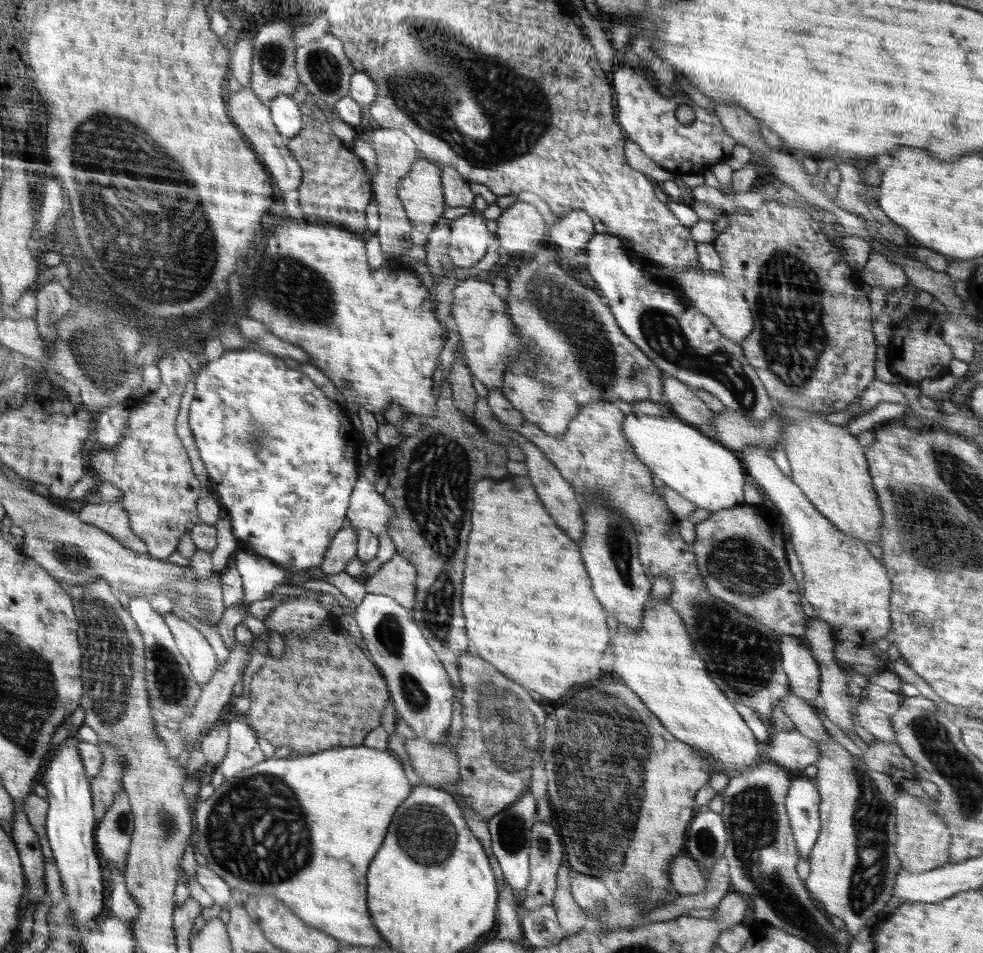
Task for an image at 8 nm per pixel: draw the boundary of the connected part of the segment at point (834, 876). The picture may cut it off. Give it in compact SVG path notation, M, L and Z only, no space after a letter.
M827 733L827 742L817 742L821 757L814 764L818 768L815 784L821 796L821 829L809 856L808 878L803 881L811 898L822 904L820 910L829 914L829 918L841 918L845 922L846 930L854 936L865 928L869 918L876 917L886 907L886 902L893 896L896 875L901 868L896 845L898 814L895 798L898 788L887 772L874 774L862 758L852 755L830 737L832 734Z

